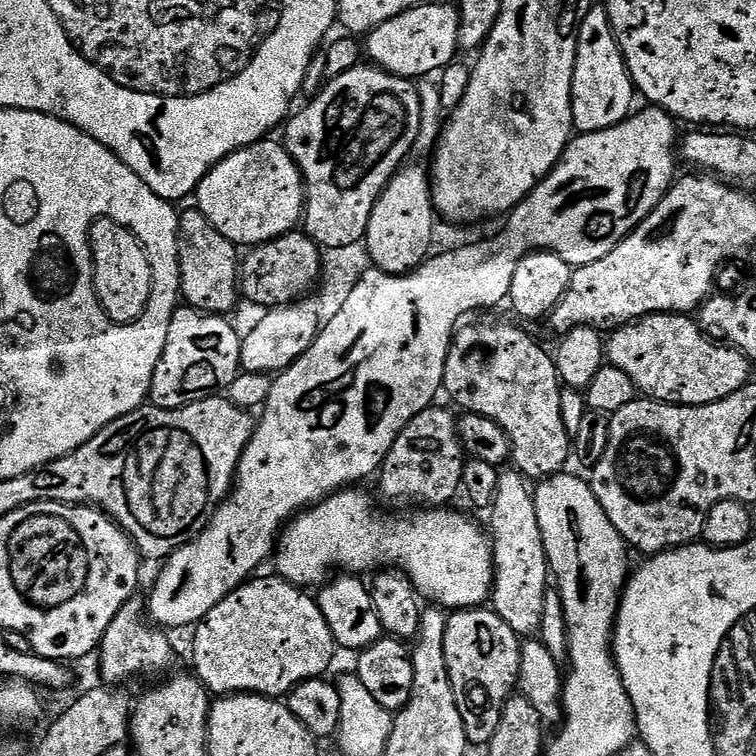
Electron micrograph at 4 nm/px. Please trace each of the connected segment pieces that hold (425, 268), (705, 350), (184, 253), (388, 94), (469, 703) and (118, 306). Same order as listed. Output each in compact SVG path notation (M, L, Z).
M644 106L641 112L639 110L633 111L628 119L623 120L620 124L610 126L606 130L581 132L573 135L564 153L560 156L560 161L552 167L552 171L541 180L539 186L523 202L517 204L511 212L507 213L505 220L508 221L505 222L504 229L493 240L480 240L477 244L464 244L461 248L454 249L453 252L440 252L437 256L436 253L429 255L428 259L420 267L405 272L403 276L391 276L388 272L379 270L369 270L364 273L358 284L354 286L354 290L351 291L350 298L346 302L342 302L342 310L319 329L315 340L309 348L273 379L268 400L262 406L262 411L259 413L261 416L258 416L255 421L252 437L249 438L248 445L244 447L244 452L240 455L240 464L236 467L236 475L231 491L223 503L211 513L207 523L199 529L199 532L201 531L200 537L197 540L190 541L189 544L181 543L176 546L181 546L181 548L176 548L169 554L168 561L161 566L160 573L157 574L156 581L152 584L152 593L148 596L148 608L146 604L147 615L157 625L168 630L184 628L187 624L189 626L195 625L217 601L232 591L241 580L247 580L249 576L259 569L256 567L259 566L260 560L267 558L268 551L271 548L273 551L274 535L277 530L293 513L303 509L305 506L317 503L321 498L327 497L345 486L353 485L358 482L356 480L362 476L370 475L372 471L375 473L383 465L390 446L394 446L398 434L408 425L410 418L414 418L422 410L431 407L435 401L432 399L435 398L436 391L438 393L441 391L444 382L444 371L446 370L446 358L452 345L452 337L461 323L460 316L474 311L475 308L492 308L495 304L502 303L503 300L505 303L510 297L510 286L514 278L516 264L529 252L535 252L537 249L556 252L565 262L571 264L573 269L586 266L590 262L598 262L598 258L606 258L606 254L610 254L610 250L614 250L614 246L618 246L618 242L625 240L650 215L654 210L654 206L672 187L674 183L672 163L677 163L678 160L676 127L678 127L677 121L668 112L664 112L655 106Z
M657 314L654 316L644 316L640 320L633 320L630 324L619 325L619 327L613 331L616 333L614 333L612 337L609 335L606 340L607 363L613 364L616 368L625 371L626 374L630 374L630 380L634 382L637 393L643 394L645 397L653 400L661 400L663 404L709 404L710 402L718 402L722 398L726 398L734 390L738 390L742 385L749 383L751 376L748 375L751 374L753 365L739 348L727 342L715 344L715 342L708 337L711 335L709 335L695 319L693 319L694 321L692 321L692 319L693 317L688 314Z
M200 211L180 212L180 291L187 307L228 314L238 301L237 245L228 241Z
M361 62L346 70L346 74L331 77L321 91L304 104L305 108L283 125L282 143L303 176L306 203L303 205L302 228L321 249L363 241L370 214L382 190L407 161L404 159L420 132L420 96L416 86L413 81Z
M473 606L453 611L448 616L444 635L446 670L458 710L464 714L465 725L473 737L481 736L484 742L491 740L495 723L480 724L480 712L498 714L513 695L520 679L521 637L488 606Z
M101 218L93 223L89 231L88 246L92 249L92 284L96 287L96 299L104 313L117 324L127 324L138 319L146 310L152 289L152 267L140 239L118 222Z

